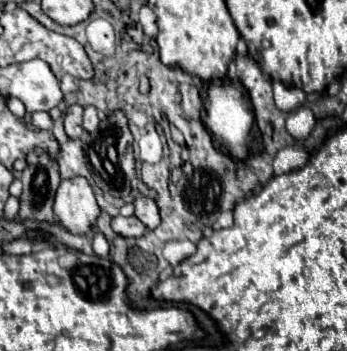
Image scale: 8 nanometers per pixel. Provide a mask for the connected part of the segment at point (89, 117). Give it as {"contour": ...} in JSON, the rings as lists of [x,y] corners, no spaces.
{"contour":[[[94,107],[84,109],[84,129],[88,133],[94,133],[98,129],[98,109]]]}

